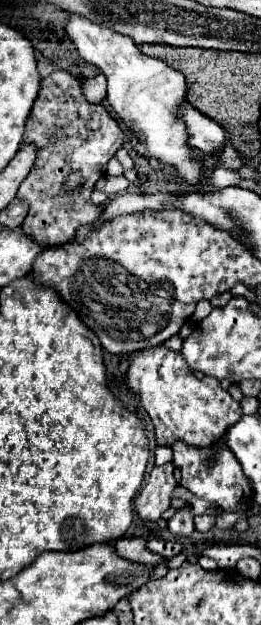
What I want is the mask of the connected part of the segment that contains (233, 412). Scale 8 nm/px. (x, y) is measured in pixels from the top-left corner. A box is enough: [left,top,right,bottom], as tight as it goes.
[127,345,243,447]

